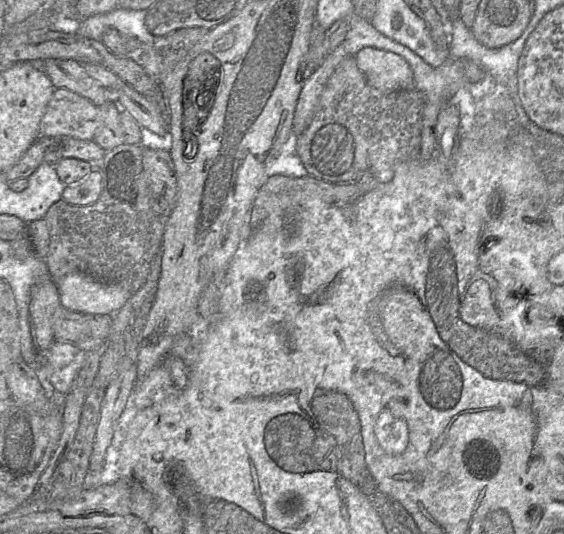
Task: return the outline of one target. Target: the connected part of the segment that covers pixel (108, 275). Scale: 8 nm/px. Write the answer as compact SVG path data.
M122 144L106 151L103 159L94 164L102 175L102 191L98 200L90 205L76 206L64 200L52 204L45 214L50 233L46 264L52 281L57 283L70 273L83 273L103 283L121 286L131 293L138 291L147 281L151 264L162 252L164 230L168 216L154 211L155 198L143 167L147 148L141 144Z

